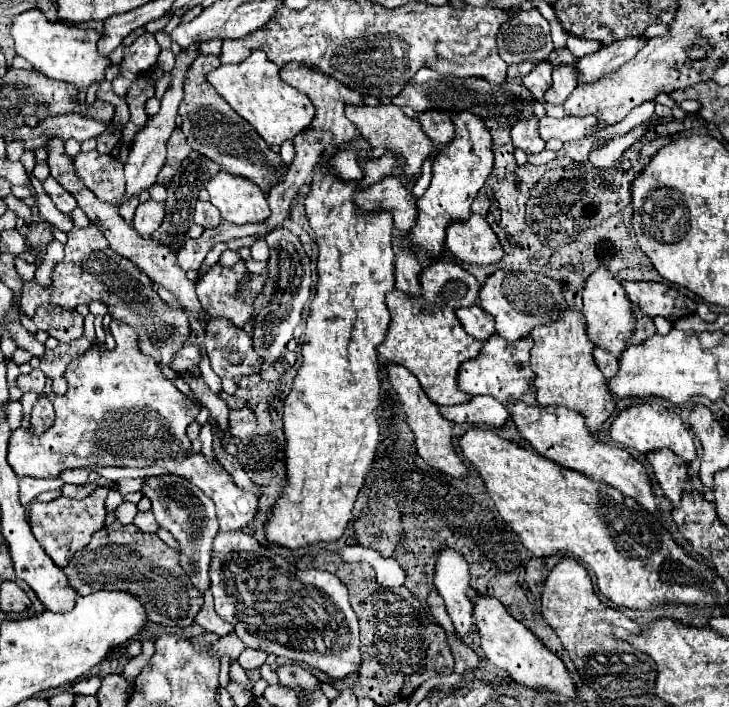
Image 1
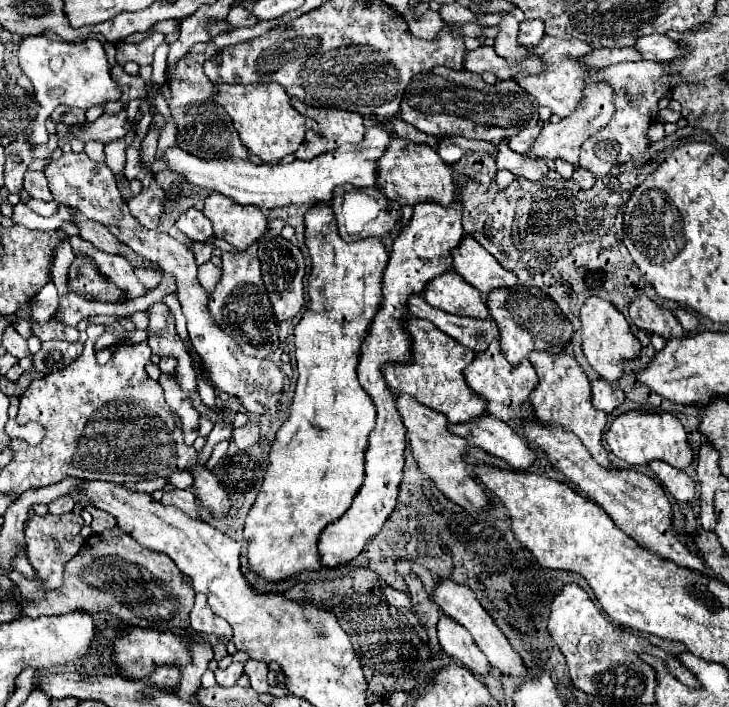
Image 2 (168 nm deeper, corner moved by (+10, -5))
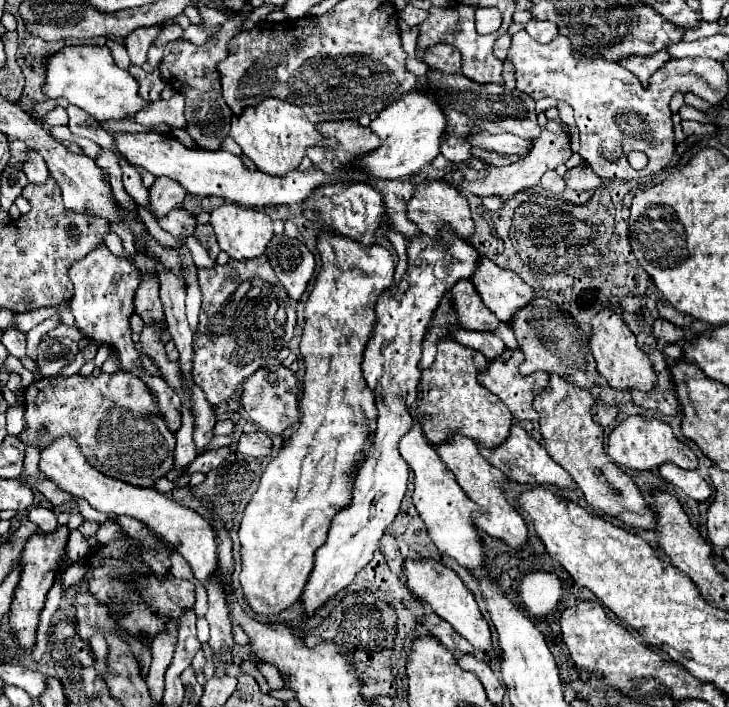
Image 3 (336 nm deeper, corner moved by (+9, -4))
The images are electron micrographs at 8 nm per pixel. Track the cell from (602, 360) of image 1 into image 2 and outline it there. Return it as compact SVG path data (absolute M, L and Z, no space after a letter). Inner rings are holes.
M599 379L599 381L593 381L593 407L595 409L601 409L605 413L613 413L625 399L623 391L613 387L611 383Z

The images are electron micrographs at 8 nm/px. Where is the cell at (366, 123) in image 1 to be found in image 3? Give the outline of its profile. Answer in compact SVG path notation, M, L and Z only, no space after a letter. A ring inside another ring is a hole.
M432 180L430 184L428 182L420 182L416 188L414 188L414 194L412 198L406 202L406 216L408 220L412 220L414 224L418 224L418 228L436 238L438 236L438 230L442 224L448 224L460 238L468 240L470 234L474 232L474 222L470 218L470 208L468 208L468 200L454 188L450 186L448 182L444 180Z

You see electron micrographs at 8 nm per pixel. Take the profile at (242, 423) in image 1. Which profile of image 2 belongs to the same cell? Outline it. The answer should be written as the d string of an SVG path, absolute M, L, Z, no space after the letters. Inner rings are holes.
M247 423L245 427L239 427L233 431L233 441L239 449L253 447L259 441L259 425L257 423Z

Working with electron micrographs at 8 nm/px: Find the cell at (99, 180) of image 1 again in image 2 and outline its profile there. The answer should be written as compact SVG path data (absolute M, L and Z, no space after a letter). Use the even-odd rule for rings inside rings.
M71 151L61 155L55 163L51 163L45 169L45 177L49 179L49 189L57 203L73 207L81 211L87 219L105 225L119 241L131 247L137 255L157 265L163 273L173 275L177 285L177 299L183 307L183 315L187 317L189 337L193 341L197 355L203 359L203 367L209 371L215 387L219 387L229 395L235 395L249 413L265 415L265 417L275 415L279 411L279 397L283 393L285 375L281 373L281 367L275 365L273 361L243 355L241 349L235 345L233 337L229 337L215 325L207 309L207 293L205 289L201 289L197 281L197 263L193 251L185 243L169 237L167 233L149 231L141 227L141 223L129 213L129 207L117 189L115 175L105 163L95 163L85 153Z

